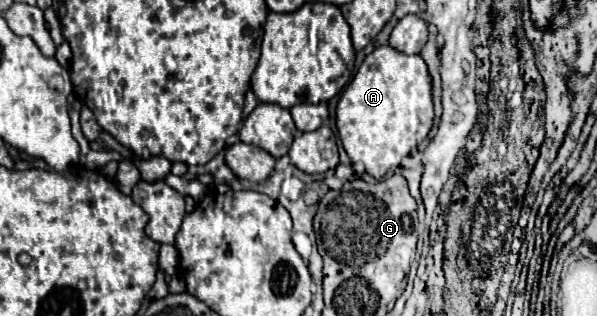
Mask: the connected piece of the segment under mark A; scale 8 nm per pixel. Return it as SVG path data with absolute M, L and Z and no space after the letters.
M382 45L366 55L354 79L342 91L336 107L340 141L357 175L368 173L382 179L390 169L424 141L432 129L432 81L420 55L406 55Z

